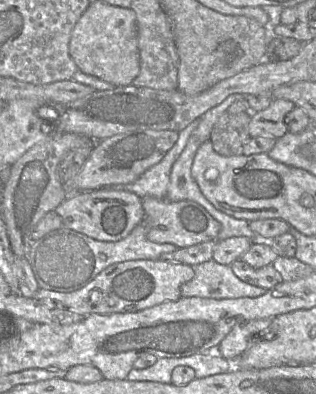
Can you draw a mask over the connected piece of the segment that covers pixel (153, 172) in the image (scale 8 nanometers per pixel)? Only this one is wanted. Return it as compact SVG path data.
M200 118L195 119L187 127L179 131L178 140L163 159L146 170L129 186L129 190L142 199L148 196L165 198L170 182L171 168L184 150L191 133L198 127L199 123Z

